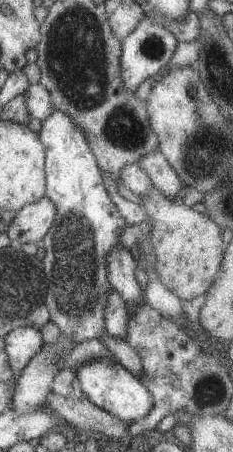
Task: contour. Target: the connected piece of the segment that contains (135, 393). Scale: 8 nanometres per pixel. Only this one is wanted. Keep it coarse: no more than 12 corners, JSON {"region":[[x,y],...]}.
{"region":[[91,359],[85,398],[121,422],[152,410],[151,393],[118,362]]}

